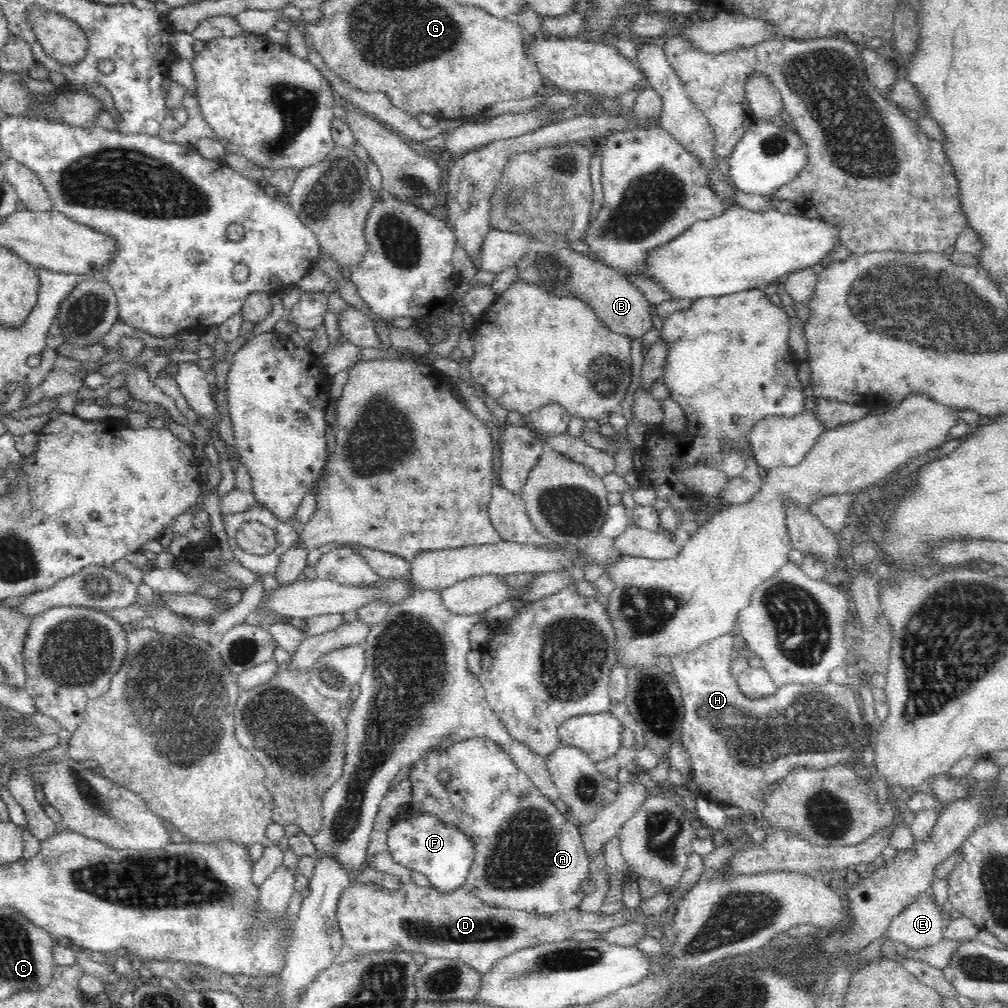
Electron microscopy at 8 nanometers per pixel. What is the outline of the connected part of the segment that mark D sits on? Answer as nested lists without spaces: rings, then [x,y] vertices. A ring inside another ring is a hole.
[[[351,880],[350,886],[340,894],[337,921],[343,934],[343,942],[346,942],[352,950],[360,954],[374,951],[404,951],[410,954],[420,952],[427,959],[461,960],[472,969],[484,974],[490,972],[497,960],[504,958],[504,956],[510,956],[521,948],[540,943],[564,942],[580,930],[601,933],[628,923],[645,922],[650,916],[662,914],[668,906],[668,893],[656,893],[645,903],[640,903],[638,907],[624,906],[612,915],[581,911],[579,908],[563,910],[550,915],[540,915],[526,910],[498,908],[484,904],[479,898],[472,896],[465,885],[460,886],[458,890],[448,892],[448,894],[442,894],[431,886],[422,887],[412,881],[403,884],[398,890],[382,890],[377,888],[375,884],[360,884]]]

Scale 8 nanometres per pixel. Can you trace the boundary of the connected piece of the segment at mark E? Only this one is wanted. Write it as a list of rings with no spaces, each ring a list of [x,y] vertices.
[[[929,891],[921,892],[890,923],[886,934],[894,942],[904,943],[911,950],[934,946],[943,938],[948,917],[934,903]]]

